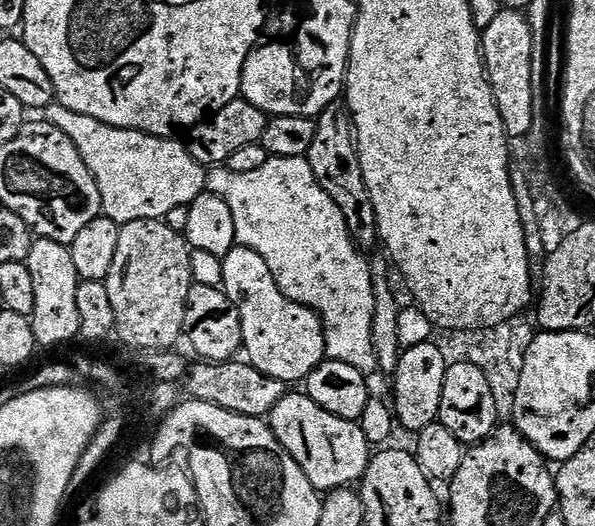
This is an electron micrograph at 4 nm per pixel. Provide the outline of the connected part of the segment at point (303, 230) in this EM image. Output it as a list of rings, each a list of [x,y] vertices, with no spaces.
[[[56,102],[43,109],[43,118],[51,126],[63,130],[71,142],[75,142],[75,150],[87,162],[87,170],[95,178],[101,195],[101,211],[107,218],[123,225],[140,220],[164,220],[165,215],[175,206],[189,206],[199,198],[203,191],[214,192],[231,210],[231,218],[235,222],[237,244],[242,248],[255,250],[263,262],[267,262],[267,270],[271,270],[271,278],[291,298],[291,302],[299,302],[304,308],[310,308],[321,318],[325,328],[325,354],[335,362],[347,362],[347,366],[355,366],[355,370],[366,374],[378,371],[375,350],[371,346],[371,318],[375,318],[375,290],[371,290],[371,274],[373,273],[366,253],[357,247],[347,230],[347,222],[331,202],[327,190],[315,182],[315,174],[311,170],[308,159],[279,158],[270,156],[259,170],[250,170],[247,174],[235,174],[227,166],[212,169],[209,184],[205,184],[206,165],[195,162],[191,158],[188,147],[180,144],[180,139],[167,136],[152,136],[146,132],[136,132],[130,128],[109,128],[99,118],[87,118],[87,114],[75,114],[75,110],[67,110],[67,106]]]

